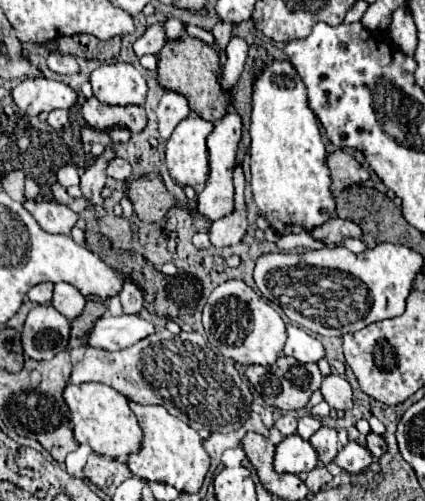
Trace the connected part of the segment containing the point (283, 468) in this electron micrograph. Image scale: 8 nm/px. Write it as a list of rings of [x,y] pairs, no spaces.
[[[298,434],[286,436],[274,452],[274,470],[280,474],[300,474],[316,468],[318,456],[310,442],[302,440]]]

